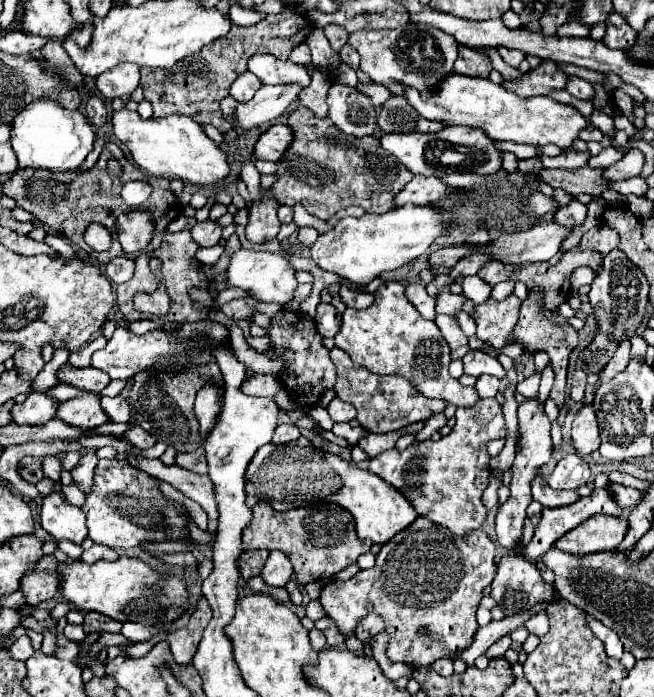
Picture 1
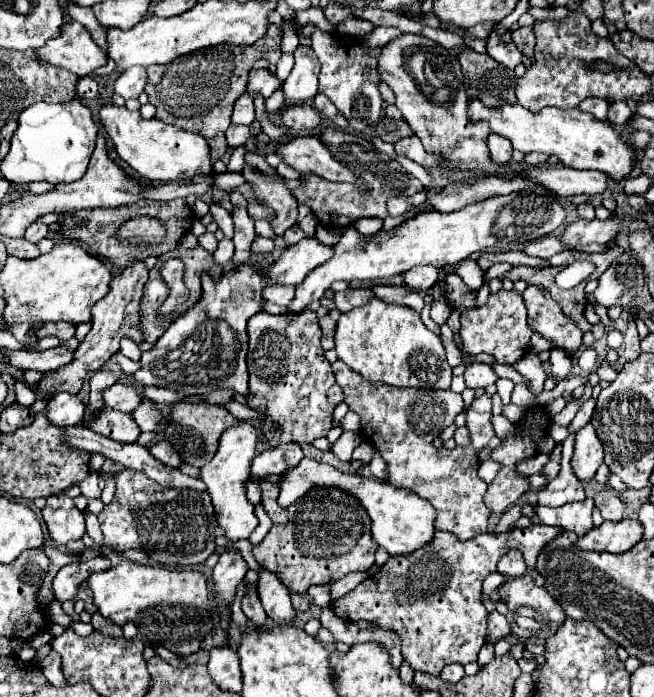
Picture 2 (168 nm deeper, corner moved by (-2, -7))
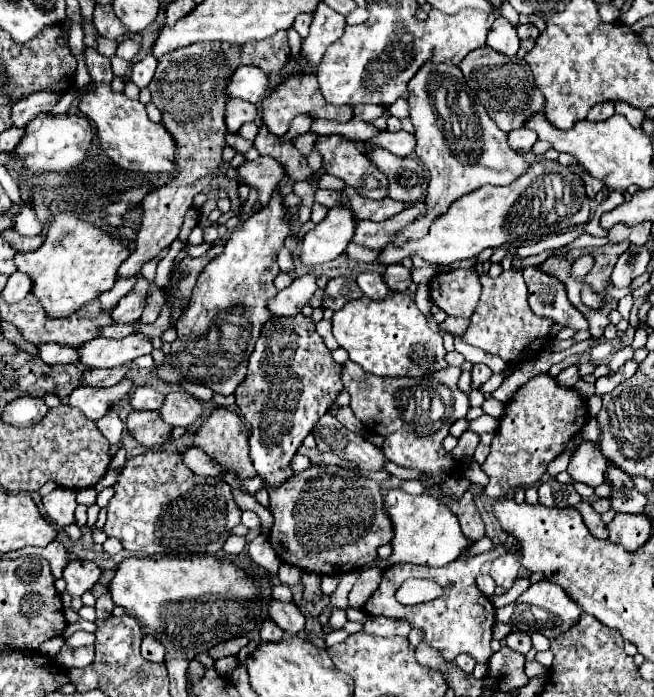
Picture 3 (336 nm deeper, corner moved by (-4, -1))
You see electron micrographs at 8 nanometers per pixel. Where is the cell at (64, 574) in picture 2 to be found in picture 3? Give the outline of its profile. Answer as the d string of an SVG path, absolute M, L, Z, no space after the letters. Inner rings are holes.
M72 561L64 569L64 581L66 581L66 591L72 597L80 597L92 585L98 581L102 569L94 561Z

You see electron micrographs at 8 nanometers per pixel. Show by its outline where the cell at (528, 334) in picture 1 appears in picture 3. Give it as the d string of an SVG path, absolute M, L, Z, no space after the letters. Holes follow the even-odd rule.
M536 267L524 269L524 279L528 283L528 303L532 313L552 319L554 323L570 329L588 329L588 321L582 313L568 301L564 285Z

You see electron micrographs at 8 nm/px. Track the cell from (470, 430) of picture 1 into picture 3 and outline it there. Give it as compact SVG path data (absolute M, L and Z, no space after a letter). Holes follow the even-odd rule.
M346 361L344 371L342 371L342 383L344 389L350 393L350 407L356 413L356 417L368 417L364 421L370 421L374 431L384 437L382 453L386 459L400 467L416 469L424 475L422 485L426 487L426 495L432 495L440 503L452 509L452 513L458 517L462 533L470 537L472 541L478 541L484 535L484 523L482 517L476 509L474 497L482 493L480 485L470 485L470 489L460 497L452 499L442 493L440 483L448 477L450 469L458 467L458 461L444 451L444 447L438 443L438 437L444 439L448 435L448 429L454 421L464 419L470 403L468 395L458 389L458 377L460 377L460 367L448 367L440 373L436 373L436 385L428 381L428 377L376 377L364 373L360 365Z

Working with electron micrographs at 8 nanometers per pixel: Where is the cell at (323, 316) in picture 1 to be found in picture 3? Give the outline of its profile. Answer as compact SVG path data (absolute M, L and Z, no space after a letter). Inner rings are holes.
M322 319L320 323L316 323L316 331L324 339L324 343L326 343L328 349L336 349L338 347L338 343L336 343L336 339L332 335L332 325L330 325L328 319Z

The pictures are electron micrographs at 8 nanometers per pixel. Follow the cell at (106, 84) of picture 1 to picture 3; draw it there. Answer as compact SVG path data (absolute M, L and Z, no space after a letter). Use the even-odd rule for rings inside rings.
M152 55L144 57L142 61L138 61L138 63L132 67L130 81L132 81L132 83L136 83L140 89L142 89L142 87L148 87L148 83L150 83L150 81L152 81L152 77L154 77L156 65L158 65L158 61L156 61Z

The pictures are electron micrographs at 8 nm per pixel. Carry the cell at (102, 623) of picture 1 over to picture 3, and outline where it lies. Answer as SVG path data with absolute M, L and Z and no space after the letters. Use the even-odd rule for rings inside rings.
M108 593L96 599L96 613L98 613L100 621L112 617L112 609L114 609L114 605L112 605L112 599L108 597Z

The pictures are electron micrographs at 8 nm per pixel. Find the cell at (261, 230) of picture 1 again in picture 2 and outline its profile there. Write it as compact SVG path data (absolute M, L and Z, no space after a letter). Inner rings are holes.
M244 165L242 175L248 179L250 187L254 189L256 197L262 205L268 205L276 211L276 217L272 219L272 229L276 235L284 235L286 229L290 229L298 221L298 201L294 199L292 191L284 187L284 181L278 177L270 177L260 173L252 165Z

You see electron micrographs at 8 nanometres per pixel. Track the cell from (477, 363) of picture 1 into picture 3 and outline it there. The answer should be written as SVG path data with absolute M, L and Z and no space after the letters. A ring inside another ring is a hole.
M476 363L470 373L472 373L472 387L474 389L478 389L482 383L486 383L492 377L490 367L488 365L482 365L482 363Z

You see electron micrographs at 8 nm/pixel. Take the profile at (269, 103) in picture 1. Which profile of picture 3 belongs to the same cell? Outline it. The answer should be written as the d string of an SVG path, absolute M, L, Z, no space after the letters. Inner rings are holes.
M320 1L310 25L310 35L302 41L302 57L312 71L318 69L326 47L344 33L344 27L344 15L338 15L324 1Z

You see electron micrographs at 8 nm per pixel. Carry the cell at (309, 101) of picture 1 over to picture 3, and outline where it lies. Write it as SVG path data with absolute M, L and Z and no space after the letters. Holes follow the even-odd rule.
M358 105L358 107L354 107L354 117L352 119L374 121L374 119L382 117L384 111L386 111L386 107L382 107L382 105Z

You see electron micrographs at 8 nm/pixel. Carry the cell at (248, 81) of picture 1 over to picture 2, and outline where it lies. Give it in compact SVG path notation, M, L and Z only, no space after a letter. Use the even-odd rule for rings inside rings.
M244 93L234 103L232 123L234 125L246 125L246 127L250 127L254 123L254 119L256 119L256 115L254 115L254 101L252 101L252 97L248 93Z

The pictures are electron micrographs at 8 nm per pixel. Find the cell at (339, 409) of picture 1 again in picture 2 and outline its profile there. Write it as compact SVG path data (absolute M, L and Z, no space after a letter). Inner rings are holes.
M348 411L348 413L344 415L344 419L340 421L340 427L342 427L344 431L358 431L358 429L360 429L360 417L358 417L356 413Z

